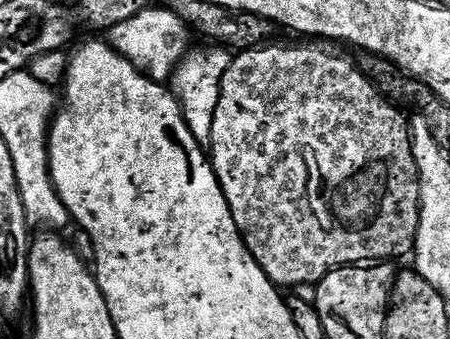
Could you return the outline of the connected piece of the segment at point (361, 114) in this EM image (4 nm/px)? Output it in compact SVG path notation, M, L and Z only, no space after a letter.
M263 44L252 50L243 50L231 61L228 72L222 78L220 104L216 104L216 120L212 120L212 136L208 143L208 154L220 180L220 188L228 200L232 220L236 220L236 228L242 233L244 244L252 252L260 268L264 268L266 275L279 288L313 286L321 282L324 276L328 276L328 272L338 270L341 266L386 264L394 260L390 258L413 255L422 201L407 115L402 115L397 110L399 107L344 55L321 50L318 46L274 45Z

